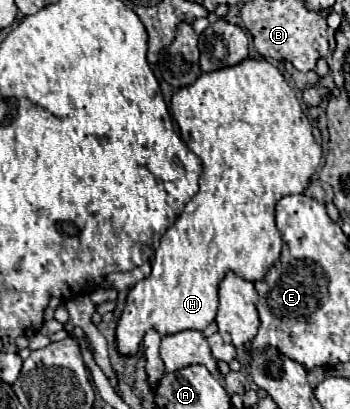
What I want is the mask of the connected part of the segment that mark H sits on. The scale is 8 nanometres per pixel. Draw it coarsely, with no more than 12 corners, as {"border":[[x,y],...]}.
{"border":[[266,59],[172,97],[200,189],[116,325],[116,351],[216,319],[228,271],[276,263],[274,205],[320,131]]}

